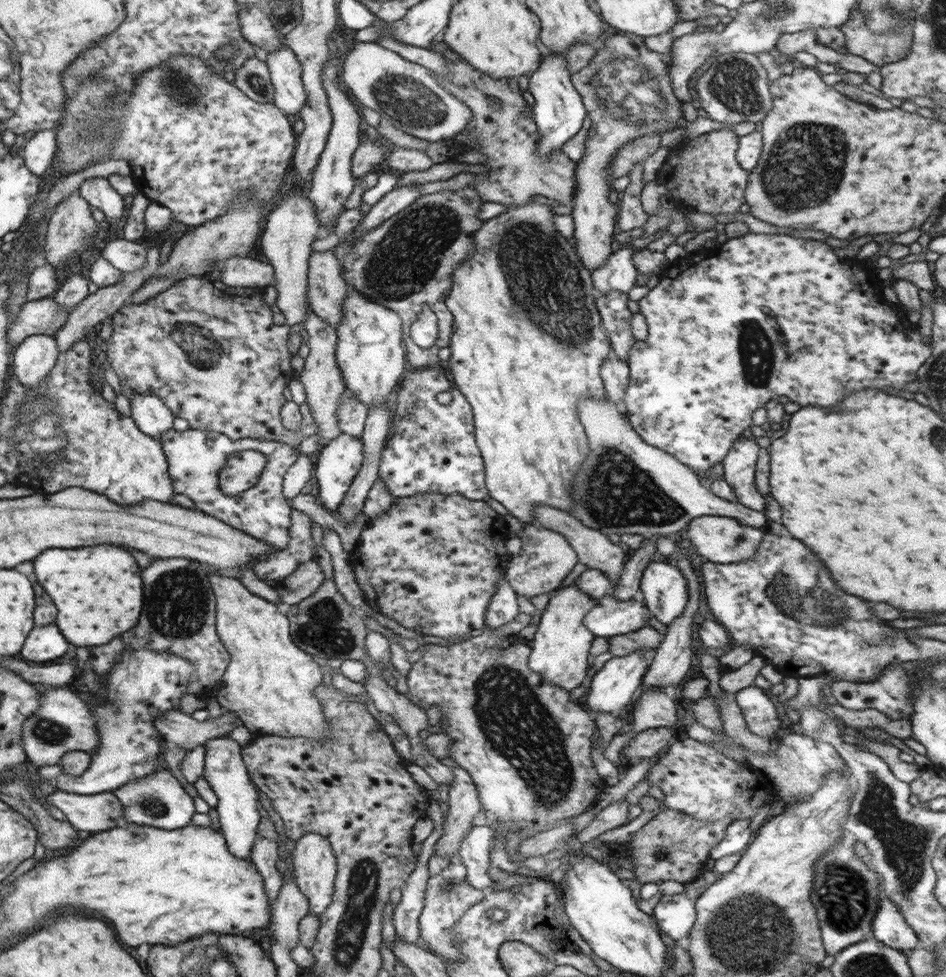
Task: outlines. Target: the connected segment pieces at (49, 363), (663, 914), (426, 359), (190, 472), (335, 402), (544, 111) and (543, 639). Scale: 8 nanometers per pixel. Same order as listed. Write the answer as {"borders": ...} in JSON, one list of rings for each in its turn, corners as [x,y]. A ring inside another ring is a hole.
{"borders":[[[[55,335],[27,336],[12,352],[10,372],[22,386],[36,389],[56,366],[59,353]]],[[[686,893],[663,896],[654,908],[653,915],[662,932],[675,942],[686,942],[697,918],[695,898]]],[[[469,186],[456,191],[444,190],[432,194],[420,195],[409,207],[398,212],[383,222],[380,226],[369,230],[363,236],[355,236],[355,230],[347,236],[342,244],[332,248],[338,260],[342,260],[342,278],[350,288],[365,294],[370,300],[386,305],[391,311],[397,312],[403,320],[403,342],[406,351],[406,361],[416,370],[434,368],[438,364],[438,350],[450,346],[453,314],[445,305],[446,297],[451,291],[451,276],[453,270],[466,257],[471,257],[475,244],[474,233],[483,225],[477,217],[480,205],[483,203],[479,194]],[[424,308],[429,308],[437,316],[439,328],[438,338],[430,350],[419,347],[409,335],[411,326]]],[[[174,429],[160,436],[158,440],[164,446],[168,457],[169,475],[173,479],[173,487],[177,494],[186,495],[194,502],[197,510],[218,517],[237,529],[250,533],[252,536],[272,543],[282,551],[289,543],[291,512],[288,499],[283,494],[283,478],[286,471],[299,456],[298,445],[287,445],[274,440],[232,440],[221,433],[189,429],[179,432]]],[[[308,309],[305,319],[299,322],[303,328],[303,334],[306,336],[306,343],[310,352],[306,357],[305,369],[299,375],[299,380],[306,390],[306,404],[313,412],[318,426],[318,440],[320,448],[324,448],[332,440],[336,440],[342,431],[338,427],[336,411],[340,408],[342,394],[345,392],[344,380],[340,374],[340,368],[336,364],[336,349],[338,334],[336,328],[323,321],[312,309]]],[[[544,54],[539,67],[529,76],[529,91],[534,96],[533,119],[536,121],[540,138],[537,155],[549,159],[554,151],[562,151],[562,146],[584,126],[587,110],[581,94],[571,81],[570,68],[567,66],[566,54]]],[[[574,584],[556,589],[539,619],[534,639],[530,642],[528,666],[545,681],[568,692],[581,686],[588,676],[588,650],[591,649],[595,634],[590,632],[583,620],[596,603],[597,599],[588,596]]]]}

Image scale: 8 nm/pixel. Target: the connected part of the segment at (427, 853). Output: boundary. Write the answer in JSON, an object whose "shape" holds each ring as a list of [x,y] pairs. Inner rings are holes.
{"shape":[[[431,800],[426,815],[434,822],[432,834],[422,843],[417,857],[414,874],[401,888],[400,904],[396,906],[393,916],[396,936],[409,943],[416,943],[419,938],[419,917],[421,916],[426,885],[429,880],[428,862],[433,856],[433,847],[443,835],[443,812],[436,800]]]}

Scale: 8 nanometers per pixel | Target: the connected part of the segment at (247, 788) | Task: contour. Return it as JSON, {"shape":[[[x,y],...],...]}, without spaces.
{"shape":[[[228,737],[210,739],[203,744],[205,748],[204,779],[208,781],[214,794],[218,797],[216,810],[220,822],[219,830],[226,835],[229,849],[234,856],[252,861],[252,848],[258,838],[258,823],[262,816],[258,813],[260,800],[255,784],[251,781],[248,768],[243,760],[241,746]]]}

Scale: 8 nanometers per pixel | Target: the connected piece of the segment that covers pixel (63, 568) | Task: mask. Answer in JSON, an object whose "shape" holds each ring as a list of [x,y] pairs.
{"shape":[[[52,548],[34,560],[34,574],[40,584],[46,584],[46,592],[58,600],[56,626],[74,646],[106,644],[138,622],[142,610],[142,572],[134,556],[122,548]]]}

